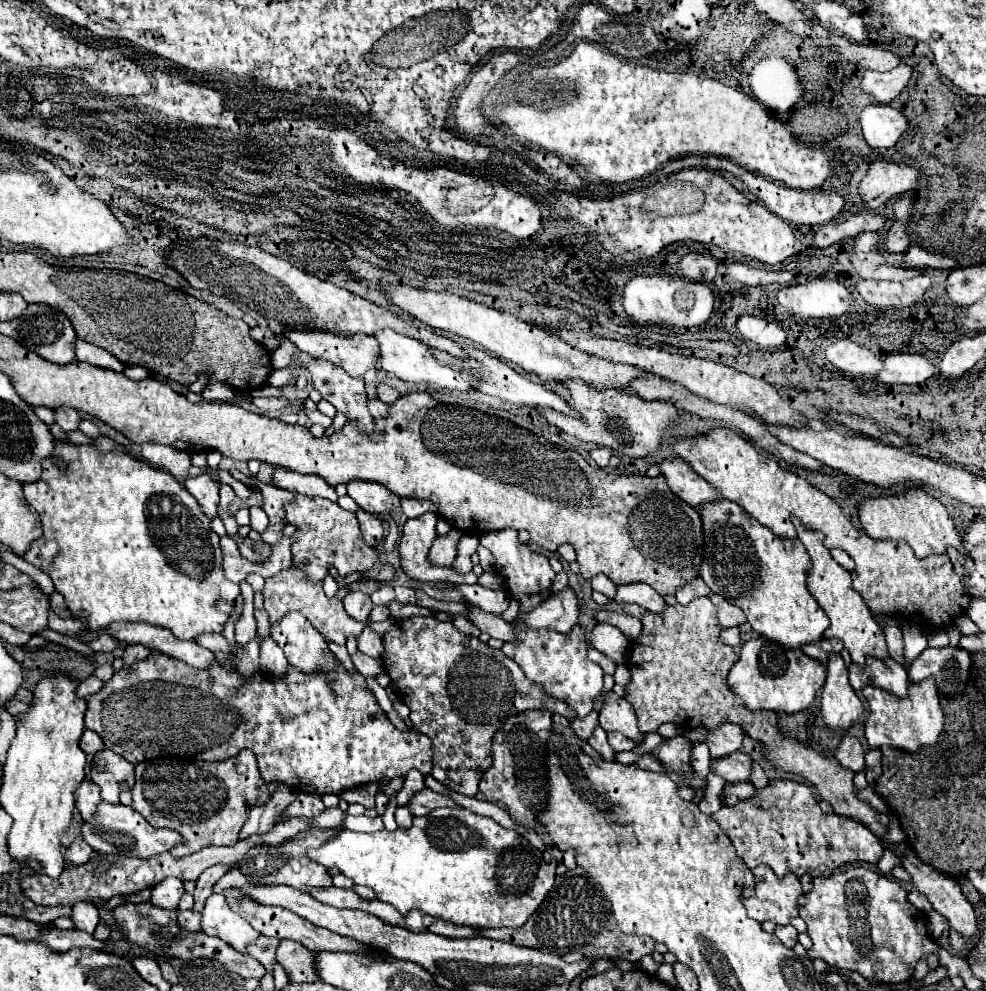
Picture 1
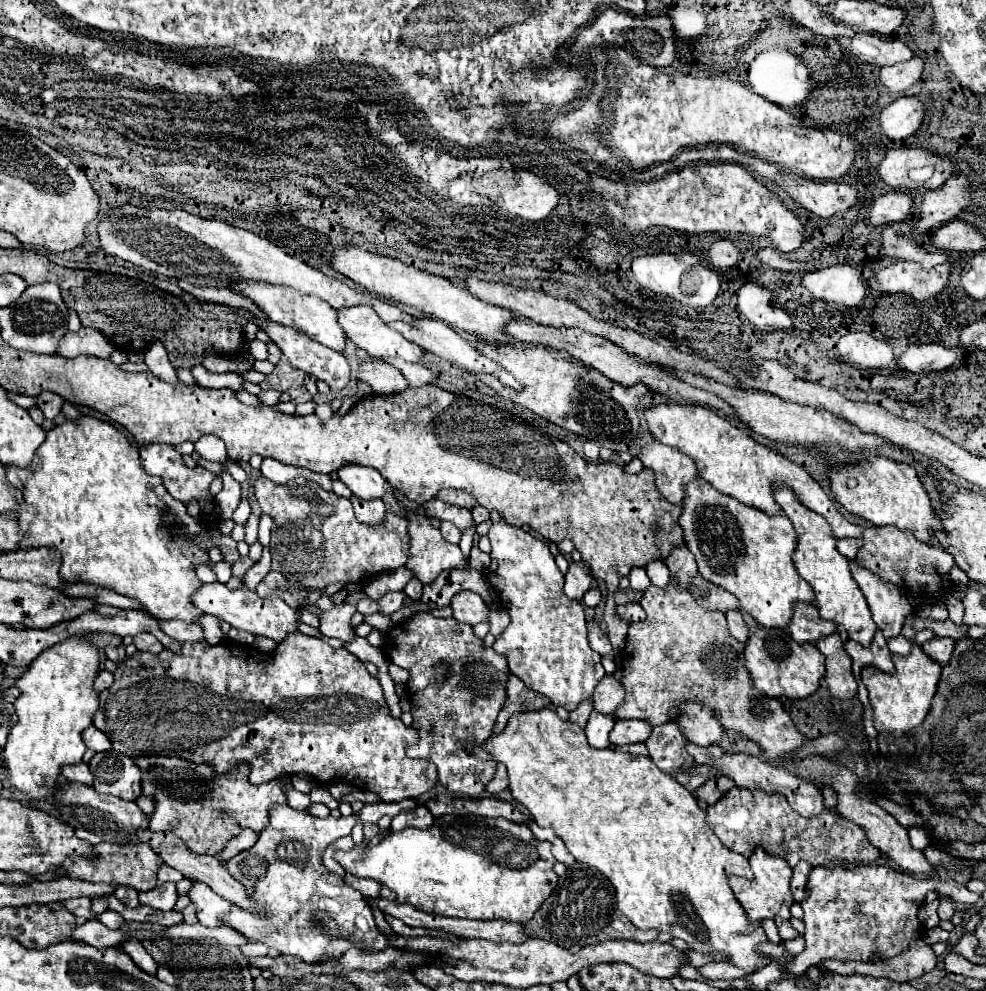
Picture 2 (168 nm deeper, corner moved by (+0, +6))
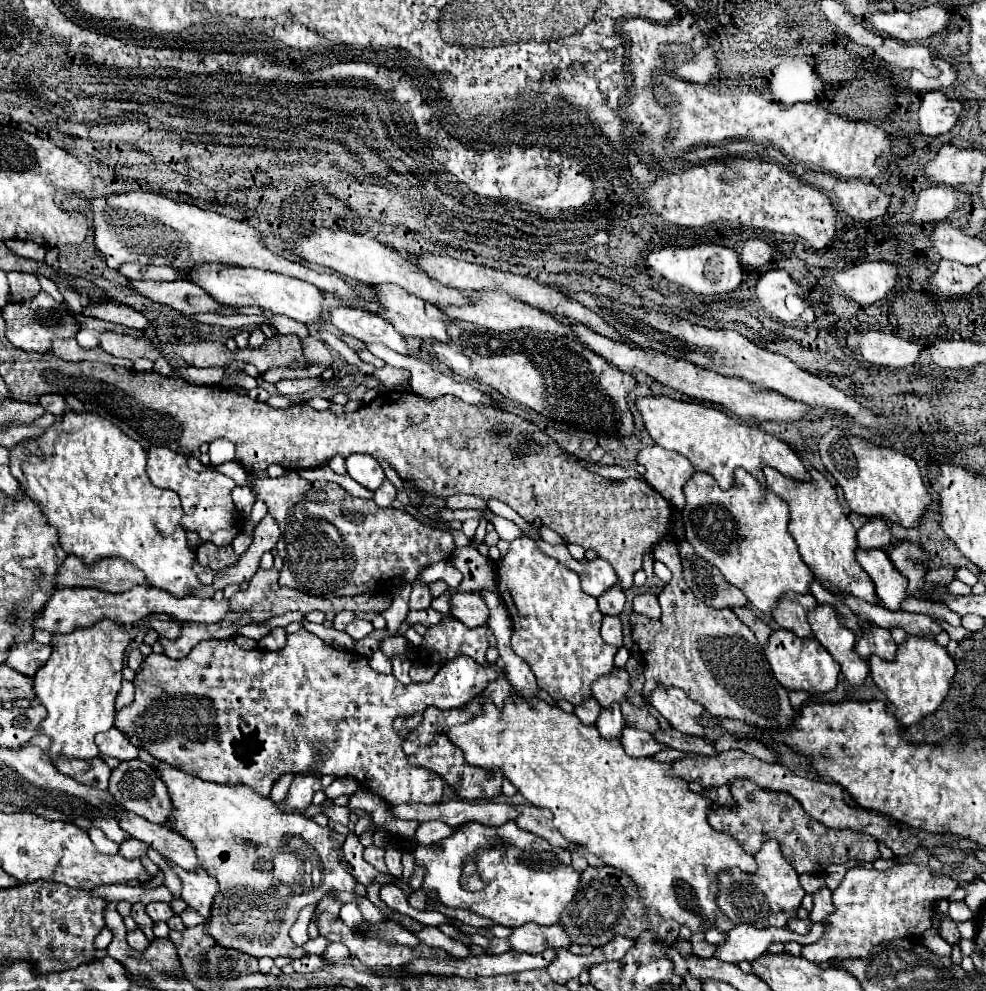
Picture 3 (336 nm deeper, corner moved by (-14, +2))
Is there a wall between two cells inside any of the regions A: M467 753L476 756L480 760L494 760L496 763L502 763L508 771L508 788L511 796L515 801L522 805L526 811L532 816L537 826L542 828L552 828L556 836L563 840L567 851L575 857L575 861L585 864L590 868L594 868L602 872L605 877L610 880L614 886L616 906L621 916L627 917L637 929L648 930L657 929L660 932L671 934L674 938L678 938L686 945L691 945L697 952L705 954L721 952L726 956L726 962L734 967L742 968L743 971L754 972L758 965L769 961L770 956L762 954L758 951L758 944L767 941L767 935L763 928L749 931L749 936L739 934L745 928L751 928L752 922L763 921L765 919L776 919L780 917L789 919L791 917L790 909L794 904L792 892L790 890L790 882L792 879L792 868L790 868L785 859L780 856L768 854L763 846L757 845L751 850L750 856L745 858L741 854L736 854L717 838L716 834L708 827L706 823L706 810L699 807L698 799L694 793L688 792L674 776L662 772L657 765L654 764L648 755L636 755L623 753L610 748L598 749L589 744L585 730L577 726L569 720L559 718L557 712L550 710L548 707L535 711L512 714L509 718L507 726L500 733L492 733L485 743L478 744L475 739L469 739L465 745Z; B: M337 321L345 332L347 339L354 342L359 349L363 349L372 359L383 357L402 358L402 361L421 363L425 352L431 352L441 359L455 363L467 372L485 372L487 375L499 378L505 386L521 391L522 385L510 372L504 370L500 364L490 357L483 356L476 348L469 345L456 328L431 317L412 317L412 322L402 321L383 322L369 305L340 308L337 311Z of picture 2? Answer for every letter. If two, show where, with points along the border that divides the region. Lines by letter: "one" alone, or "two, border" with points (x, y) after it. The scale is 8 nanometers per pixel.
A: two, border (748, 858), (752, 878), (731, 874), (727, 878), (727, 883), (751, 923)
B: two, border (386, 323), (406, 339), (425, 351)

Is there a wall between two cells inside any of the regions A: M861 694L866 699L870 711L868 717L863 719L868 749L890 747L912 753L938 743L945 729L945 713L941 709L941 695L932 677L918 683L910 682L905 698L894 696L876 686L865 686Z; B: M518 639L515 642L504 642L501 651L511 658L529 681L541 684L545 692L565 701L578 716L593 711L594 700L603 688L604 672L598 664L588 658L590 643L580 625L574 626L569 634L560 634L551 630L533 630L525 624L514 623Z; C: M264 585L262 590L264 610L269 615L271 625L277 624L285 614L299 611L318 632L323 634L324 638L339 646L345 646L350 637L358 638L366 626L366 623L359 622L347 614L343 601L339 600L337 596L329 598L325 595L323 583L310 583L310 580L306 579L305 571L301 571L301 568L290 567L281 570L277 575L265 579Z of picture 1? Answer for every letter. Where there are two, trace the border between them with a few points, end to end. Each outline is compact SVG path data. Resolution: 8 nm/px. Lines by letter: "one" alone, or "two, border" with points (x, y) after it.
A: one
B: one
C: one

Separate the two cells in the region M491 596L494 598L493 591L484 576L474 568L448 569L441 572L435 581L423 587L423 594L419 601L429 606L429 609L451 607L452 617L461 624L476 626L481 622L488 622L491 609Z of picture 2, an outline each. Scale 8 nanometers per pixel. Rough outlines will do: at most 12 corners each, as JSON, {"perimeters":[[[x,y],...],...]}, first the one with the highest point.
{"perimeters":[[[474,568],[448,569],[423,587],[429,609],[450,606],[458,592],[479,594],[491,604],[493,591]],[[475,592],[451,598],[452,617],[461,624],[488,622],[491,606]]]}

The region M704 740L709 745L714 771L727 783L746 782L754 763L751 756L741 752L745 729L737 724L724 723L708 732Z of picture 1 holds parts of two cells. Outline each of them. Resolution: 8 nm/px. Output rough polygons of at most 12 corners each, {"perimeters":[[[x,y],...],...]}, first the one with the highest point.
{"perimeters":[[[720,724],[708,733],[713,760],[741,751],[745,729]],[[735,752],[713,760],[714,771],[727,783],[746,782],[754,763]]]}

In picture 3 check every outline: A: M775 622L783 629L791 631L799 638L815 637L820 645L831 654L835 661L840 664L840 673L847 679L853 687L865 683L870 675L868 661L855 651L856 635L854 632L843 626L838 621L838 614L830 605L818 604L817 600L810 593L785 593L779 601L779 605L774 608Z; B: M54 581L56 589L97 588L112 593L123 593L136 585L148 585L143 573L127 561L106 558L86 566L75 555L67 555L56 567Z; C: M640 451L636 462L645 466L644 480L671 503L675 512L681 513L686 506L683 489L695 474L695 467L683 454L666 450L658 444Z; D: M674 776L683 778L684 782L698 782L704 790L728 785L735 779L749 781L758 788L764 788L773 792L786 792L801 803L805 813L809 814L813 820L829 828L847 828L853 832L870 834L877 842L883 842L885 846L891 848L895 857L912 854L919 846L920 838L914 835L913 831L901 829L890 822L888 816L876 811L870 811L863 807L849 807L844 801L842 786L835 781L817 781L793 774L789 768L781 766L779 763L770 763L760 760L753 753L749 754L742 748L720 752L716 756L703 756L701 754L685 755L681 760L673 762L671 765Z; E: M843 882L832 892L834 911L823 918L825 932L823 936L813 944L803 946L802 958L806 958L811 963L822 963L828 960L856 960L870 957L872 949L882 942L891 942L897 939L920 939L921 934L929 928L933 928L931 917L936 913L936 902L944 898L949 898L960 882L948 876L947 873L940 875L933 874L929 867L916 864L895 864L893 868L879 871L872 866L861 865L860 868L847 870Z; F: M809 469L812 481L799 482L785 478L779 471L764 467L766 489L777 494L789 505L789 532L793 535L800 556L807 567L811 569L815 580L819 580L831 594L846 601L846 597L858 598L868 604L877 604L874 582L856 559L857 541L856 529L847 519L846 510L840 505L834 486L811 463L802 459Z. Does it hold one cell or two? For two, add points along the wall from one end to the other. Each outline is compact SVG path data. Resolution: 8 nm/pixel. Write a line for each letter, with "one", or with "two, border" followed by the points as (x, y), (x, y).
A: two, border (818, 605), (807, 615), (807, 621), (814, 636)
B: one
C: one
D: one
E: one
F: one

